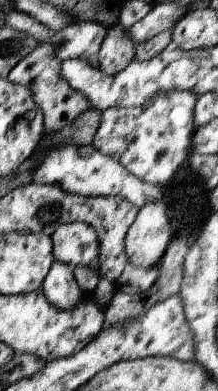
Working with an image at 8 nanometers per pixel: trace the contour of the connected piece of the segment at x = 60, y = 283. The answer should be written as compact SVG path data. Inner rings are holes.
M57 260L53 261L42 290L52 306L65 311L73 309L84 297L82 289L74 280L72 267Z

